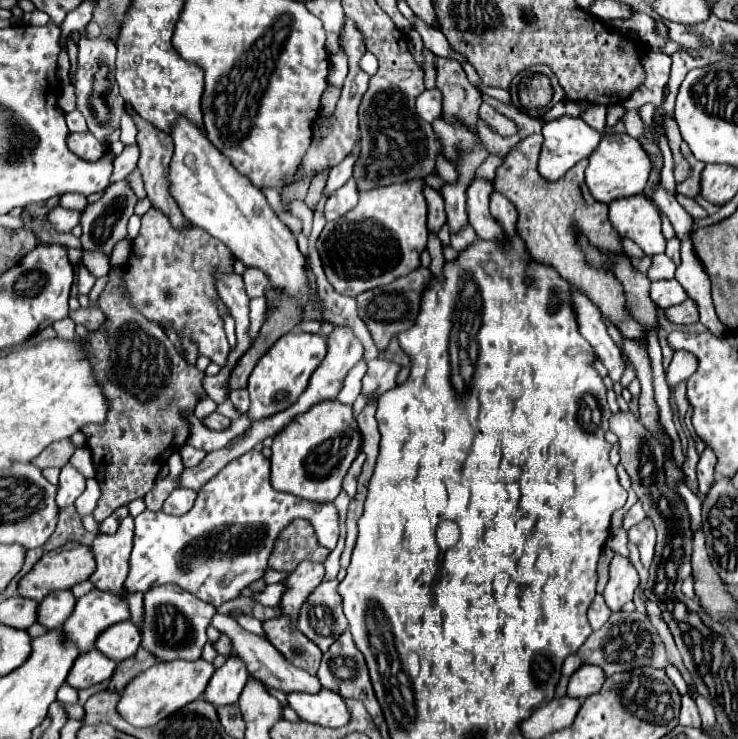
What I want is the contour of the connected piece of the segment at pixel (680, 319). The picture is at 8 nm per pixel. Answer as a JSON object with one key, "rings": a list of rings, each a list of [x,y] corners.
{"rings":[[[685,300],[683,304],[677,304],[677,306],[671,306],[667,310],[667,316],[671,322],[675,324],[693,324],[693,322],[699,322],[699,308],[695,304],[695,300]]]}

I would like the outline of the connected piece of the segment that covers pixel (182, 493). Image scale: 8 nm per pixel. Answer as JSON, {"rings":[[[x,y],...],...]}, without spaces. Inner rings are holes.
{"rings":[[[175,488],[169,498],[163,504],[163,512],[165,514],[173,514],[173,516],[181,516],[185,512],[191,510],[191,504],[195,502],[197,492],[195,490],[187,490],[187,488]]]}

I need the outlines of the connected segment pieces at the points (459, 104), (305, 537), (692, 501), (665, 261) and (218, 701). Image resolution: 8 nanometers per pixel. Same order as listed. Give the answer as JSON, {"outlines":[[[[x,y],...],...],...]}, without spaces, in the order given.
{"outlines":[[[[437,56],[435,66],[437,88],[443,94],[443,114],[447,120],[453,120],[457,116],[475,130],[477,112],[483,102],[479,90],[467,80],[467,74],[457,60]]],[[[293,520],[279,538],[275,540],[275,548],[269,556],[269,568],[279,572],[293,572],[301,562],[325,562],[329,550],[323,548],[315,540],[315,532],[311,532],[311,524],[307,520]]],[[[680,482],[677,486],[680,497],[686,504],[690,515],[691,530],[701,530],[703,527],[701,516],[701,502],[698,497],[687,487],[685,482]]],[[[657,254],[653,256],[653,264],[647,274],[651,280],[671,280],[675,276],[675,264],[665,254]]],[[[229,658],[221,668],[215,670],[211,676],[203,698],[211,702],[213,706],[223,706],[223,704],[235,704],[239,700],[239,694],[249,678],[249,672],[241,658]]]]}

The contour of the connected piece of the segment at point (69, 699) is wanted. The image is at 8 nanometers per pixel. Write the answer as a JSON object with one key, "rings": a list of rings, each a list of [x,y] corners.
{"rings":[[[63,684],[59,688],[59,692],[57,692],[57,700],[63,702],[63,704],[75,704],[79,700],[79,696],[77,696],[77,690],[75,688],[71,688],[69,684]]]}

